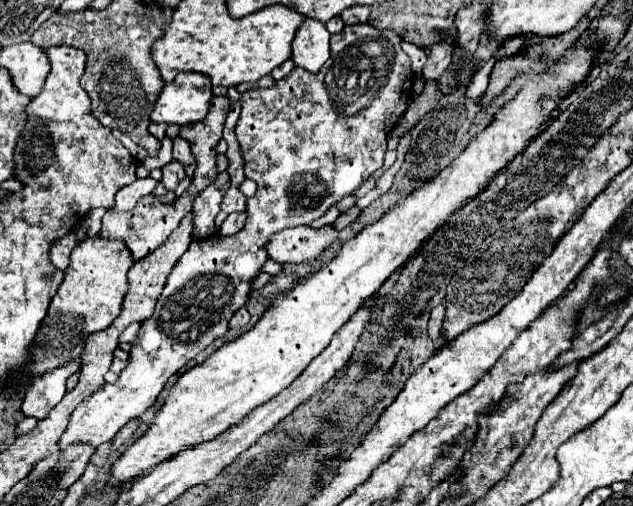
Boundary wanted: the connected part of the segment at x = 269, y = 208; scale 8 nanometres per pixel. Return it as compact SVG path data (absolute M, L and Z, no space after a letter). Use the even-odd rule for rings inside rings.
M371 24L345 26L339 34L331 36L331 58L323 64L323 70L309 72L293 68L293 72L275 82L267 90L247 90L241 96L241 116L235 124L235 136L241 146L245 160L245 176L257 182L257 192L247 200L247 222L235 236L211 236L207 240L193 240L189 250L173 266L163 292L151 318L141 322L139 334L131 340L129 362L119 374L115 384L105 384L91 398L83 400L61 436L59 448L65 450L69 444L91 444L99 446L109 442L131 418L143 414L155 404L155 398L167 384L167 380L177 374L191 358L195 358L205 346L227 332L233 312L245 306L251 280L259 274L263 262L267 262L265 244L271 234L309 224L321 218L337 200L355 192L375 170L383 166L383 156L387 152L387 134L399 122L407 108L413 92L413 70L409 56L401 46L391 46L389 36L381 36Z

